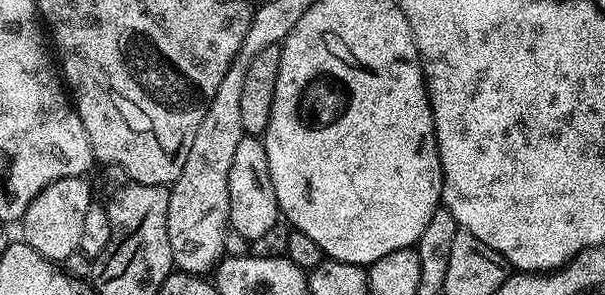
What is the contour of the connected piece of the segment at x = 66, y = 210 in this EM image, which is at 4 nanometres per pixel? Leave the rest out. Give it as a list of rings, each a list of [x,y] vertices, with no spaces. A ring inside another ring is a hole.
[[[85,177],[61,178],[48,188],[44,188],[28,204],[27,210],[20,219],[22,226],[21,241],[27,242],[40,256],[50,259],[55,264],[62,264],[66,257],[79,251],[80,236],[83,234],[84,216],[87,215],[92,199],[90,186]]]

